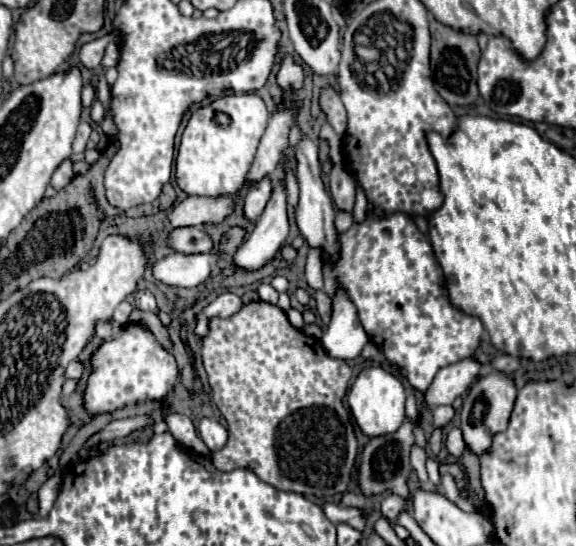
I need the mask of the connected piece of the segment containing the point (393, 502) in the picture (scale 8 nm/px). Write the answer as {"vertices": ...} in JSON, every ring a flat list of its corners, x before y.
{"vertices":[[389,494,389,496,385,496,383,502,381,502,381,514,383,514,389,522,395,522,397,516,403,512,405,504,407,504,405,498,401,498,401,496,397,496,397,494]]}

